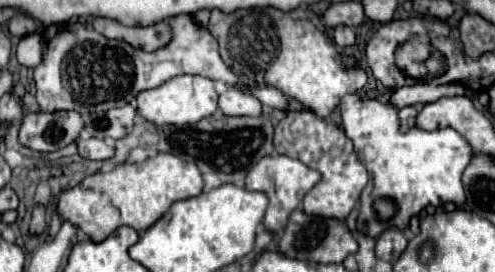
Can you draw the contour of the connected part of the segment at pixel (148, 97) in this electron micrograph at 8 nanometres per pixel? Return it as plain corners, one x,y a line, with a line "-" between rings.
200,75
172,77
156,89
142,91
136,101
140,115
156,125
192,125
204,117
210,117
218,109
218,93
214,89
214,81

